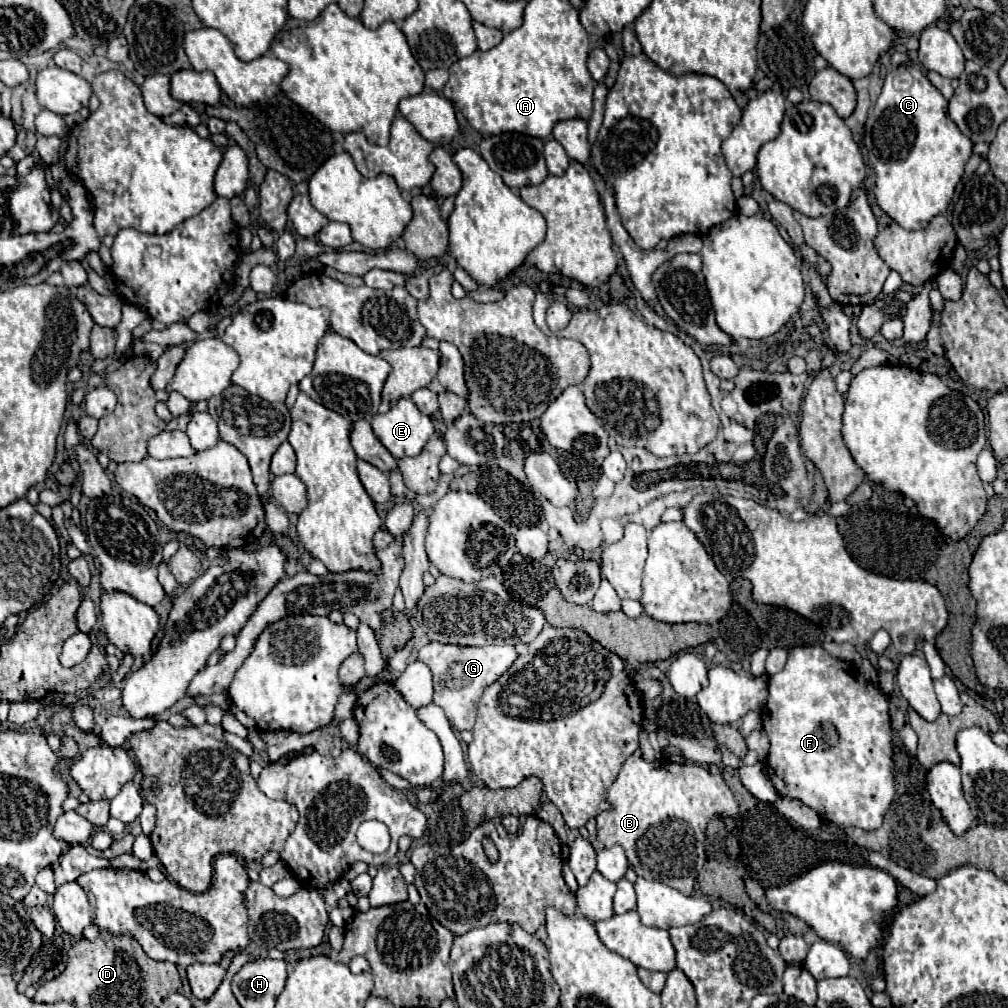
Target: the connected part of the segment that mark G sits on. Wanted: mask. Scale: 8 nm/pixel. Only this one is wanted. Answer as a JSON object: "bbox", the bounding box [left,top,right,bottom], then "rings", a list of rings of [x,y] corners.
{"bbox":[418,642,518,730],"rings":[[[428,642],[418,650],[418,660],[430,666],[434,674],[434,702],[444,708],[450,724],[456,730],[472,730],[476,720],[478,696],[484,688],[498,680],[518,658],[512,644],[488,644],[488,646],[458,646]]]}

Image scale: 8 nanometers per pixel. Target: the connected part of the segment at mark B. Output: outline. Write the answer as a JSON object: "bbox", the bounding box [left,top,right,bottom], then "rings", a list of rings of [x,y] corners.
{"bbox":[596,752,738,896],"rings":[[[638,752],[632,754],[616,782],[608,788],[606,800],[610,802],[610,810],[602,812],[596,816],[596,840],[604,846],[610,848],[614,844],[622,846],[626,850],[630,868],[638,876],[646,876],[664,884],[670,884],[672,888],[678,888],[682,894],[690,896],[696,884],[696,876],[704,866],[706,854],[704,854],[704,832],[706,824],[712,816],[736,816],[738,814],[738,802],[734,800],[730,788],[726,786],[724,778],[720,774],[708,772],[708,768],[698,766],[694,762],[686,764],[672,764],[668,760],[656,760],[656,762],[646,762]]]}

